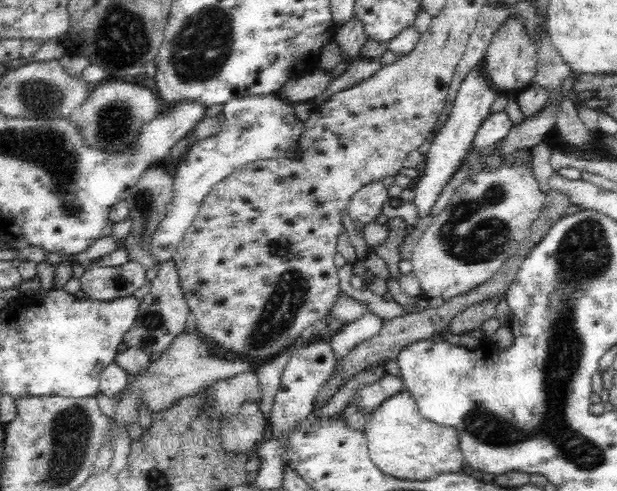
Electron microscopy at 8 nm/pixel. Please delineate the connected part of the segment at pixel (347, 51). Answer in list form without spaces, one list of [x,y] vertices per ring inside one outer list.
[[[354,16],[346,24],[336,27],[332,40],[339,46],[343,59],[361,58],[361,50],[367,41],[364,23]]]

